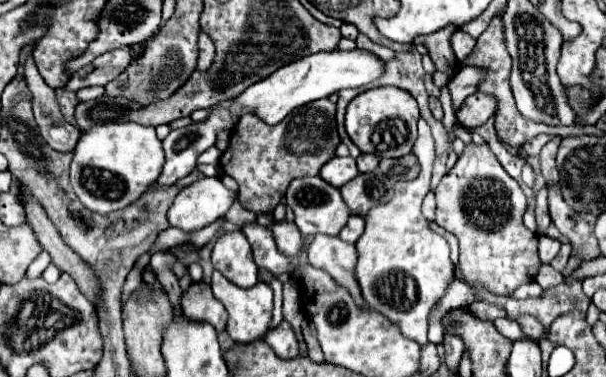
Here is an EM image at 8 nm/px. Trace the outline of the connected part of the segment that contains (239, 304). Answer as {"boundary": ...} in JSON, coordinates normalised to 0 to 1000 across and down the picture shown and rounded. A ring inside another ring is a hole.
{"boundary":[[[353,719],[347,761],[353,772],[353,788],[376,825],[376,867],[373,867],[373,878],[389,910],[413,910],[419,899],[436,894],[436,883],[446,873],[446,857],[449,857],[449,767],[439,751],[429,745],[413,767],[396,767],[393,756],[380,751],[366,724]]]}

